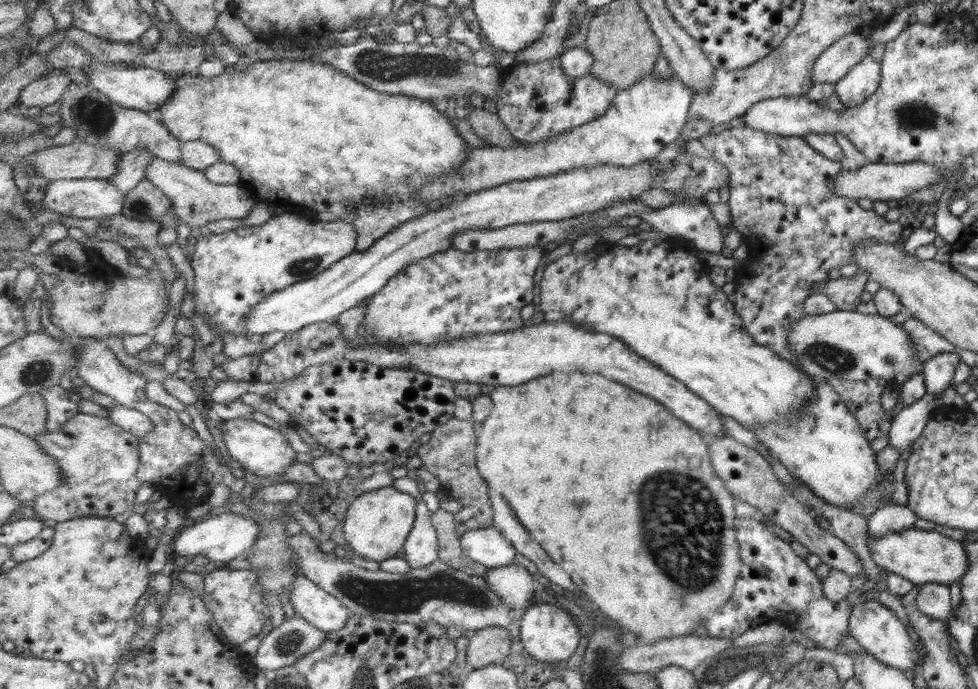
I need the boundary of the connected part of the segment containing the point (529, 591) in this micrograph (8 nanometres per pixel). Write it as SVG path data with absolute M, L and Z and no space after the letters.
M517 562L509 566L491 567L484 577L488 585L513 609L530 606L540 597L538 588L533 584L533 575Z

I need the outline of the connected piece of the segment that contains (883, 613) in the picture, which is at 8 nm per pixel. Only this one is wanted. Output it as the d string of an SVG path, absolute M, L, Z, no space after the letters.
M874 597L851 607L847 629L848 634L865 650L865 653L887 666L905 672L913 669L919 660L917 646L911 643L903 624L897 620L893 611L878 603Z

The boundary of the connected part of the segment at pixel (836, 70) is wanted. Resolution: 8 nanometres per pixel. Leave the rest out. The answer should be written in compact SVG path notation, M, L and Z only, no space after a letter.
M858 32L839 38L815 59L811 83L838 82L863 57L869 57L870 51L870 38L864 38Z

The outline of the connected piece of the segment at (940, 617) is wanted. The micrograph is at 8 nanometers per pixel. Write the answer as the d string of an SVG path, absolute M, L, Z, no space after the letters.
M944 583L919 584L915 597L916 609L931 620L946 623L951 610L948 585Z

